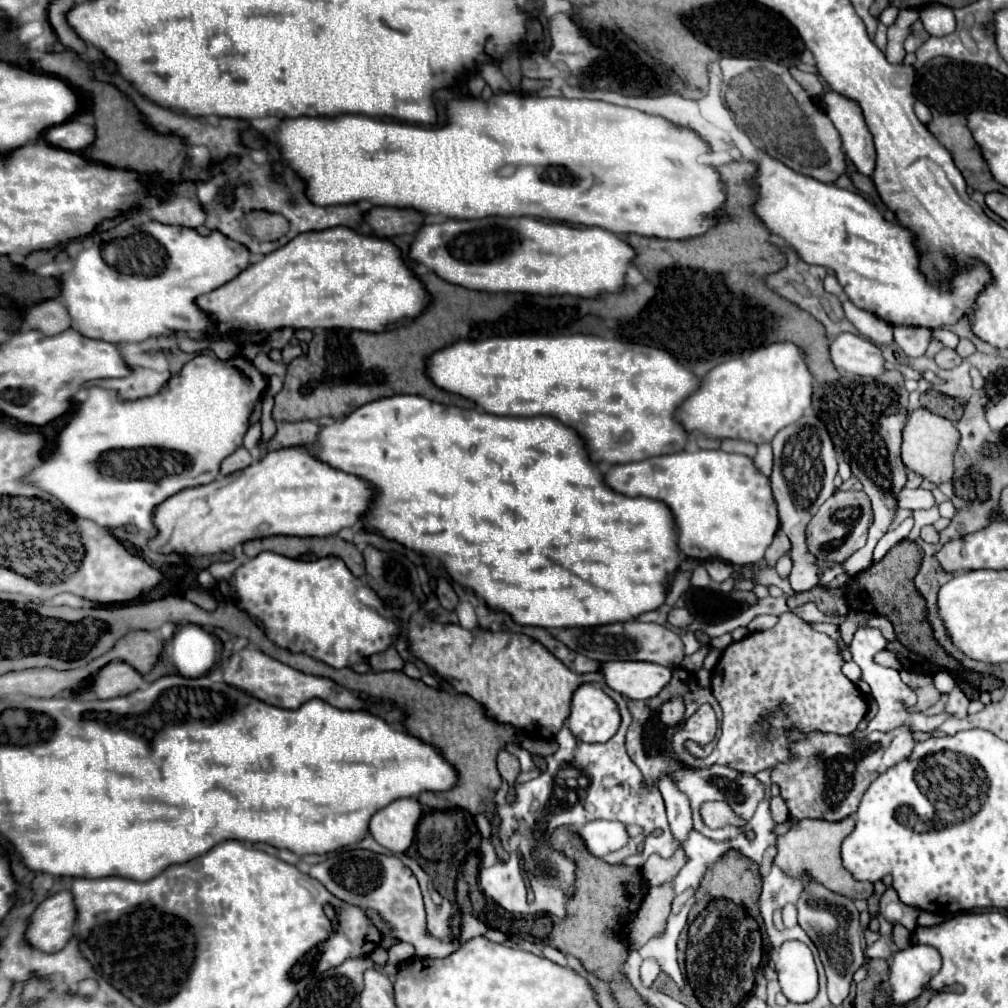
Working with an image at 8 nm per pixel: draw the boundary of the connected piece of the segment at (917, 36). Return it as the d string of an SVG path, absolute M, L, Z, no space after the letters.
M916 20L914 24L918 24L918 32L912 32L912 34L906 38L906 42L904 42L906 52L916 52L916 48L918 48L924 40L928 40L928 34L926 34L926 30L924 30L922 22L920 22L920 20Z

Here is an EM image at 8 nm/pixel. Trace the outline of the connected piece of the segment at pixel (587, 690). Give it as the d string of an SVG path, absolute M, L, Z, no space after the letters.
M582 684L574 696L572 696L572 710L566 720L566 726L572 730L572 734L582 742L608 742L620 728L620 710L618 704L598 686L594 684Z

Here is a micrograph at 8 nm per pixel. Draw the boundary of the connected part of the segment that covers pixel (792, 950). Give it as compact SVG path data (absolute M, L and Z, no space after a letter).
M784 942L776 958L776 974L782 994L796 1004L812 1002L818 994L818 972L812 952L806 944Z

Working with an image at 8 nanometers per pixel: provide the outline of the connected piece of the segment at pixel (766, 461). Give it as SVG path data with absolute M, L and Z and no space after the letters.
M770 444L758 446L758 454L754 456L754 462L766 476L770 476L770 472L772 472L772 448L770 448Z

